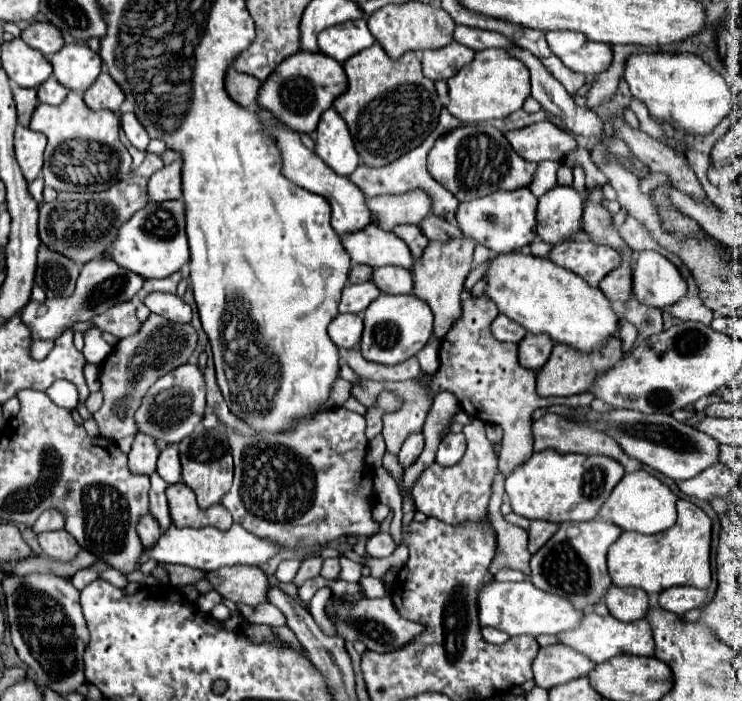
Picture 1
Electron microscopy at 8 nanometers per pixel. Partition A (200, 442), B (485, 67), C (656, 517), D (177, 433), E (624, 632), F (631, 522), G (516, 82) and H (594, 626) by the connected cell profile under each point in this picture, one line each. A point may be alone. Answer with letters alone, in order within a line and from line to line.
A
B G
C F
D
E H

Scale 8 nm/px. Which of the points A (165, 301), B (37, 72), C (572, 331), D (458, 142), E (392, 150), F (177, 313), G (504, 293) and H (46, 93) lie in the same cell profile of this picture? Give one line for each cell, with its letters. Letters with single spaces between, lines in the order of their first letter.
A F
B
C G
D
E
H

